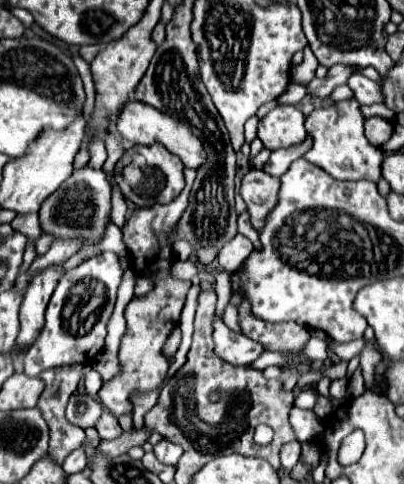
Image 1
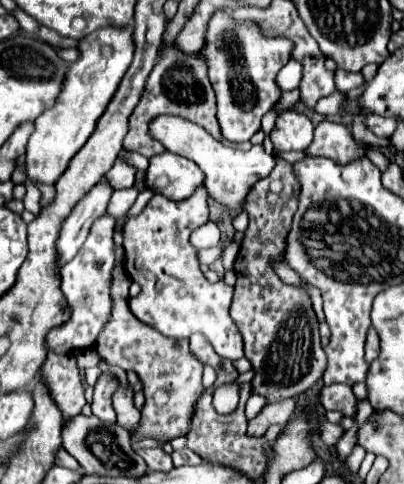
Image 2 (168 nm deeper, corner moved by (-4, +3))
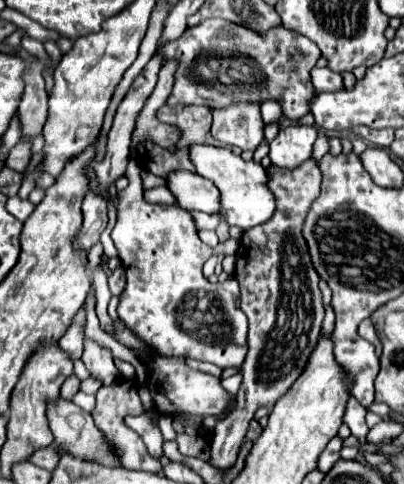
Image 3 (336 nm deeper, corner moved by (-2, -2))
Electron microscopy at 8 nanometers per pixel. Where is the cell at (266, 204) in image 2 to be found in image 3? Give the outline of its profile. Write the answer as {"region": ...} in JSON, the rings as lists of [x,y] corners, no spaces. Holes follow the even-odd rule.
{"region":[[[306,160],[302,166],[296,166],[294,170],[282,170],[280,166],[272,164],[268,168],[268,186],[276,194],[276,210],[268,222],[246,230],[240,238],[240,248],[236,252],[236,258],[244,266],[236,268],[234,276],[242,292],[240,310],[248,316],[248,354],[242,364],[244,380],[236,396],[236,408],[214,426],[214,438],[210,446],[212,446],[212,466],[216,468],[234,466],[240,446],[242,446],[242,438],[246,438],[248,422],[254,418],[256,410],[260,406],[274,406],[278,398],[282,398],[282,394],[290,390],[290,386],[298,380],[298,376],[306,368],[306,362],[320,340],[320,328],[324,320],[324,306],[322,306],[322,298],[318,290],[320,278],[316,270],[312,268],[310,254],[300,232],[310,204],[320,194],[320,180],[322,180],[322,174],[314,160]]]}

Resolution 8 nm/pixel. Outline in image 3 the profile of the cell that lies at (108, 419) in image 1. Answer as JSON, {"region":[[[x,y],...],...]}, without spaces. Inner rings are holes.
{"region":[[[84,340],[84,356],[82,356],[82,362],[88,368],[90,378],[102,382],[102,386],[110,386],[110,384],[118,382],[118,370],[114,366],[112,354],[106,348],[98,346],[96,342]]]}

